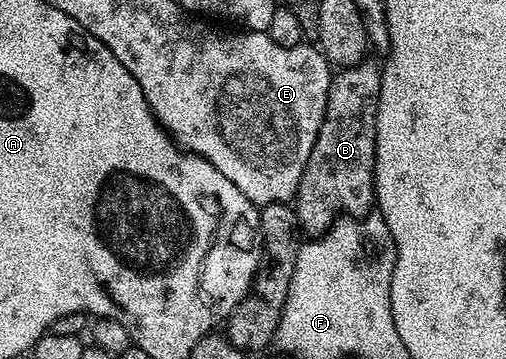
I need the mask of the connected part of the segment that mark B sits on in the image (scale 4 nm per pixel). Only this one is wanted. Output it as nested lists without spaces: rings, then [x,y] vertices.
[[[365,58],[359,64],[352,68],[339,69],[333,75],[332,85],[326,98],[326,114],[322,126],[318,130],[318,138],[314,142],[314,150],[310,150],[310,158],[306,170],[300,179],[300,185],[294,197],[294,211],[296,214],[296,223],[301,229],[308,231],[309,237],[315,238],[325,232],[331,224],[336,223],[338,218],[359,218],[367,216],[373,211],[376,203],[376,183],[374,182],[374,166],[376,165],[376,115],[378,114],[378,102],[380,101],[380,74],[382,68],[379,63],[375,64],[371,58]]]

